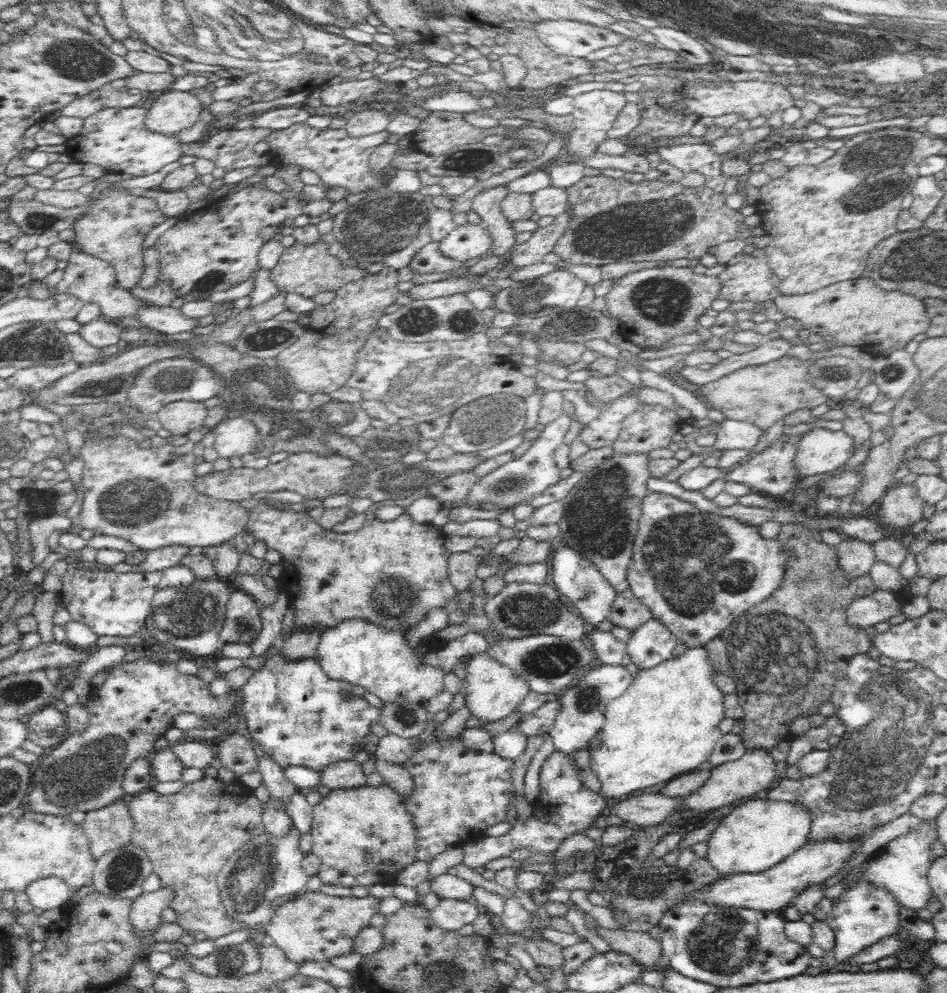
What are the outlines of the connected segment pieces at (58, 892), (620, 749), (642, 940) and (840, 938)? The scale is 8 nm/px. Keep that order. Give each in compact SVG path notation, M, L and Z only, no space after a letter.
M49 876L31 882L24 892L34 907L45 911L50 908L62 908L71 898L72 890L64 879Z
M703 646L688 648L680 656L664 660L654 668L640 669L632 676L626 692L608 703L602 734L598 740L600 745L590 750L590 769L598 777L605 798L630 798L638 790L668 783L672 778L697 770L702 763L709 761L715 745L723 736L719 725L725 718L725 694L712 680L716 672Z
M604 929L604 937L611 950L631 956L646 969L657 969L656 962L663 954L663 950L660 948L660 941L651 937L648 931Z
M858 880L850 888L842 890L842 894L832 901L832 909L827 914L826 923L834 933L834 958L838 964L848 962L868 945L881 938L897 935L902 928L898 919L901 905L883 888L876 888L865 880Z

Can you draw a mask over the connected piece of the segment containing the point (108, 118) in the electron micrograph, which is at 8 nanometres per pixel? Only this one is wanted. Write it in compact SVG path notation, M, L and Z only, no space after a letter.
M140 105L128 108L106 108L97 110L91 117L83 120L82 130L70 139L67 139L64 143L66 146L66 152L71 157L73 162L83 162L86 164L96 164L96 166L102 166L105 170L111 171L114 174L114 178L118 178L121 173L128 173L130 176L148 176L148 174L154 174L159 172L160 168L170 164L170 162L176 162L183 156L181 151L181 144L174 136L163 135L160 133L152 132L145 127L144 121L147 110Z

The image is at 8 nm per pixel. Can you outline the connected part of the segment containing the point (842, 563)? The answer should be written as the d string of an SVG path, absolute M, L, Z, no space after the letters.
M844 536L843 541L835 548L838 553L837 563L847 578L856 579L867 575L876 562L871 543Z

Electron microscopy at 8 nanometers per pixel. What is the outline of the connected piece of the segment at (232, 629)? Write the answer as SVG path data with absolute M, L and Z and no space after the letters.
M244 591L230 593L225 621L220 631L220 648L226 644L246 643L258 638L262 630L260 605Z

